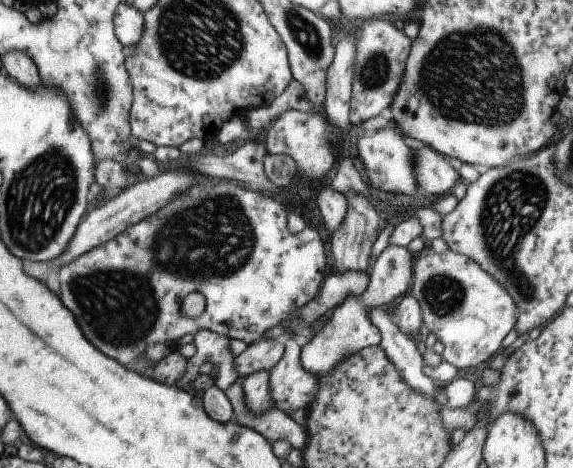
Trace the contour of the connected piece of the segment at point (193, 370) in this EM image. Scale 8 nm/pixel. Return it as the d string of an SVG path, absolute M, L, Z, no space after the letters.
M200 330L193 336L196 353L192 358L186 359L184 373L175 383L178 389L184 391L191 389L190 383L197 376L198 368L202 364L211 364L212 367L216 367L217 376L214 385L222 392L239 380L235 370L235 357L230 351L230 339L206 330Z

